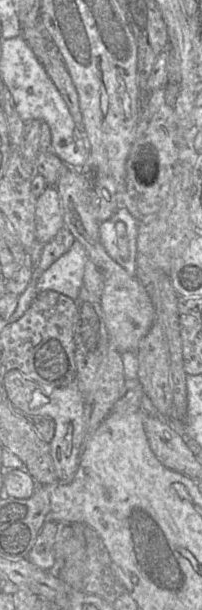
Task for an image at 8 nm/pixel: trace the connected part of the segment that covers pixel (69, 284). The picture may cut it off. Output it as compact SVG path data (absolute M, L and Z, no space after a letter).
M75 241L64 255L41 273L37 280L38 292L52 290L76 300L83 287L85 264L88 260L85 248Z

